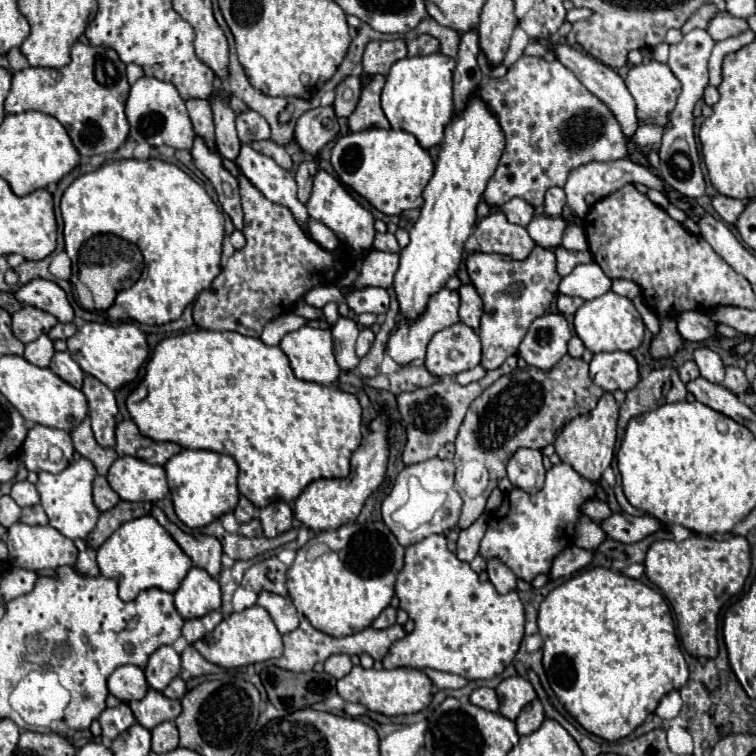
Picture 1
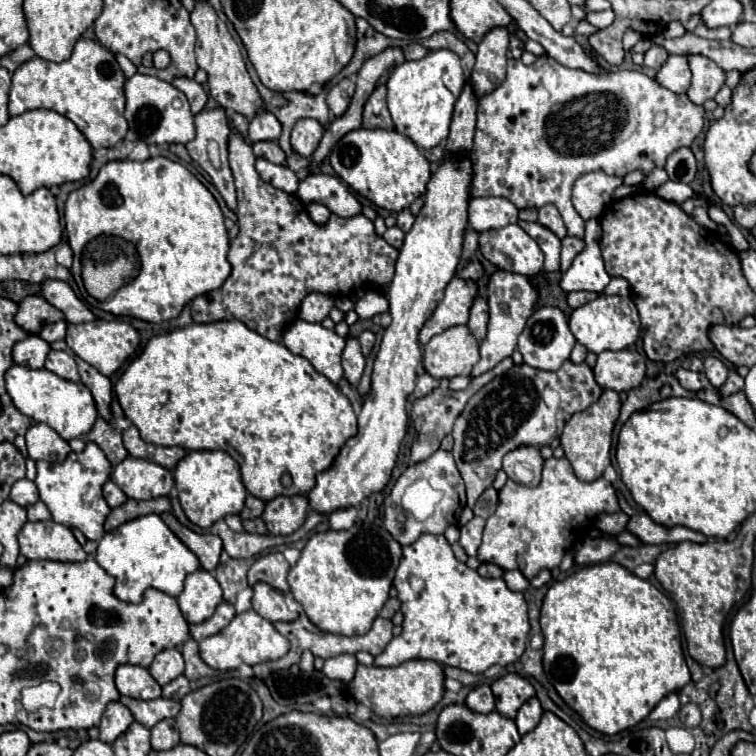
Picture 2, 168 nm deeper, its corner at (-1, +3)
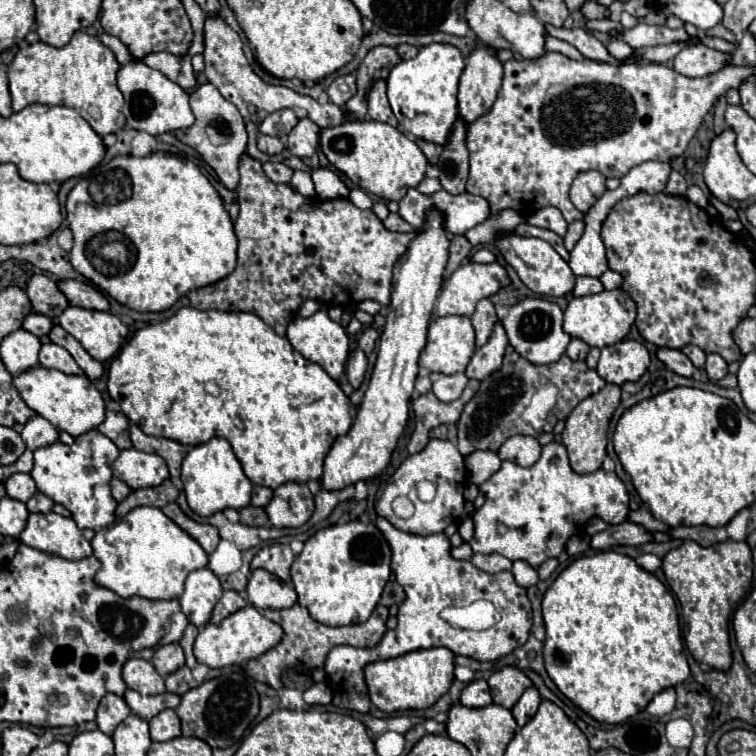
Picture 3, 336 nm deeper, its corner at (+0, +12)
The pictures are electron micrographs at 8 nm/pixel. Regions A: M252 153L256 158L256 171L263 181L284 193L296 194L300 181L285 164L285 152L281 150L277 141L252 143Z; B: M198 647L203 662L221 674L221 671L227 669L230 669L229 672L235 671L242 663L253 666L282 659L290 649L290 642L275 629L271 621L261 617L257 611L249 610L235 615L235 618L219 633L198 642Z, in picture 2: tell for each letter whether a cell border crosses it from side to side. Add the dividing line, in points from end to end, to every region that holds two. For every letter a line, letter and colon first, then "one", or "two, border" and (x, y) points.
A: two, border (256, 158), (261, 157), (276, 164), (284, 164)
B: one

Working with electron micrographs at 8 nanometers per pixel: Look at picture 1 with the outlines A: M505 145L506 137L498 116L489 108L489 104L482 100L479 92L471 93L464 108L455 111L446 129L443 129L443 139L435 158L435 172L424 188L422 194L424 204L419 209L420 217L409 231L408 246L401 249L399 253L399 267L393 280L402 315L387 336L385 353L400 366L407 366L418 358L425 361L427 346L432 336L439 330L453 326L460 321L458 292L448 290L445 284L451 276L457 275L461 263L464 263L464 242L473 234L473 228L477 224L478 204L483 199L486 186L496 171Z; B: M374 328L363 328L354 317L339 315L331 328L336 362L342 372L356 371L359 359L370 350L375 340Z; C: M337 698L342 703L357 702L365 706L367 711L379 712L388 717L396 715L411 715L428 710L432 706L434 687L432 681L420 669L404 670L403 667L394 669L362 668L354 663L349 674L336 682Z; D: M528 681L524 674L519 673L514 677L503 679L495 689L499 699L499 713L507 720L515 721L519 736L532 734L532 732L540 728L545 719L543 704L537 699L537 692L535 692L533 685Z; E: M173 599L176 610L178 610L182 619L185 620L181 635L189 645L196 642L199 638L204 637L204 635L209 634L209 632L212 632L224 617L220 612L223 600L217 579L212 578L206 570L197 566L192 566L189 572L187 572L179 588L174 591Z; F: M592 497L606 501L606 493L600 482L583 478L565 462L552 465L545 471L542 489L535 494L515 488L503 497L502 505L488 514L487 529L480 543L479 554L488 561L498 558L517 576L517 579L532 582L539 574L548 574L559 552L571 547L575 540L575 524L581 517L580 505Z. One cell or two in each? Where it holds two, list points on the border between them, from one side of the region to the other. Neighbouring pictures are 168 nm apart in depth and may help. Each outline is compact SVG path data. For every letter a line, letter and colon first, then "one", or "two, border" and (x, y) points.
A: two, border (444, 287), (436, 291), (427, 300), (423, 310), (416, 317), (407, 317), (402, 314)
B: two, border (360, 327), (354, 345), (354, 351), (359, 358)
C: one
D: two, border (536, 699), (534, 698), (530, 701), (519, 712), (515, 721)
E: two, border (219, 610), (212, 610), (203, 615), (185, 620)
F: one

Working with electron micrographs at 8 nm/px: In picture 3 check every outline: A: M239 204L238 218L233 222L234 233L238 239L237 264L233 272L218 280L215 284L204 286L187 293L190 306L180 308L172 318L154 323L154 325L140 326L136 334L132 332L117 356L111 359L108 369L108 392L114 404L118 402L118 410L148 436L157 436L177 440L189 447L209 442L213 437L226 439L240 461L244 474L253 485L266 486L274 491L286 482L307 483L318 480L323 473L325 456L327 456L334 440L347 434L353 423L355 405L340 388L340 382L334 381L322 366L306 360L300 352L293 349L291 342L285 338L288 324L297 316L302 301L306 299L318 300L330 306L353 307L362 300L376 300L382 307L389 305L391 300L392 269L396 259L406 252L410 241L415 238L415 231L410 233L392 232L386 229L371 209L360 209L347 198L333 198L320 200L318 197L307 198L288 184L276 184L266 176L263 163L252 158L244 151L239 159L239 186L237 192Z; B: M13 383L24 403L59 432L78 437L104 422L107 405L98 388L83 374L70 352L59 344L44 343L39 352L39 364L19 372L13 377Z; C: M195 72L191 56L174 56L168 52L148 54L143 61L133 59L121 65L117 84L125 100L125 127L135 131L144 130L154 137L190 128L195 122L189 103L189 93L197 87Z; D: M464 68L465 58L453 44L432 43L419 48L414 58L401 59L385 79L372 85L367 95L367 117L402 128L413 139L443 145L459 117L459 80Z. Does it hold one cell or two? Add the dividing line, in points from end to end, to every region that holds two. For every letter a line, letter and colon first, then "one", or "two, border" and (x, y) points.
A: two, border (190, 305), (198, 309), (250, 311), (260, 317), (280, 336), (284, 337)
B: two, border (39, 362), (45, 367), (59, 369), (67, 374), (82, 373)
C: two, border (143, 60), (146, 64), (161, 71), (175, 81), (188, 93)
D: two, border (385, 79), (388, 103), (399, 126)

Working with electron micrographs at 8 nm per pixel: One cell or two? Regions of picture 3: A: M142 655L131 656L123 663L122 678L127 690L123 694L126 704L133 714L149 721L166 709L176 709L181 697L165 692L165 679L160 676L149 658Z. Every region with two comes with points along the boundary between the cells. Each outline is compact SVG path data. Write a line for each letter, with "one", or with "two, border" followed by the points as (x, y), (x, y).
A: two, border (127, 689), (131, 688), (143, 694), (154, 694), (164, 691)

